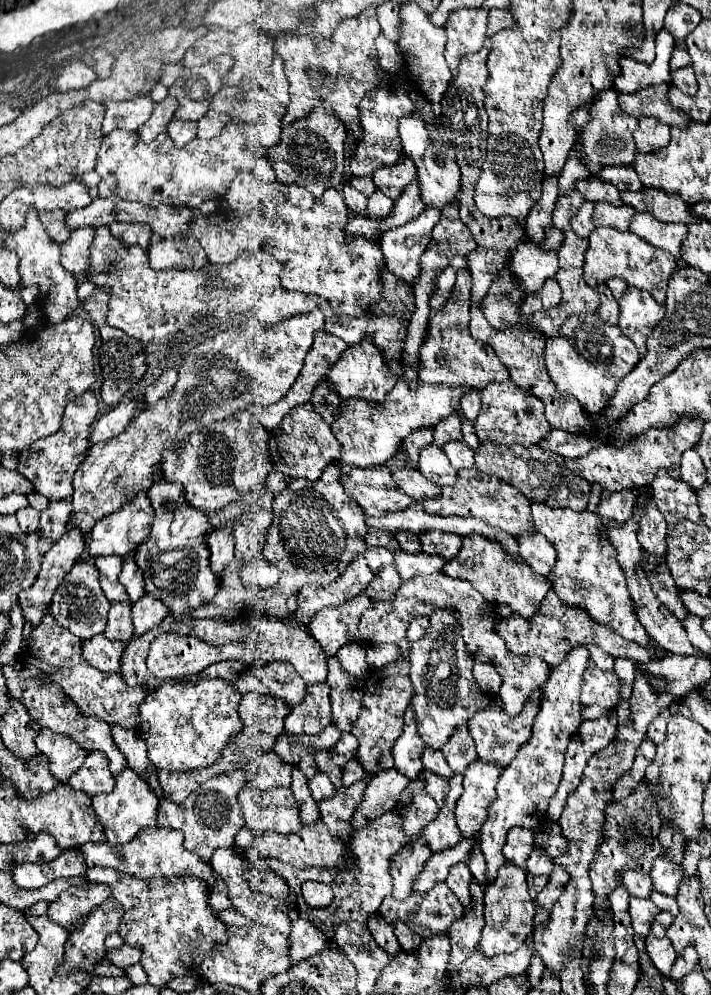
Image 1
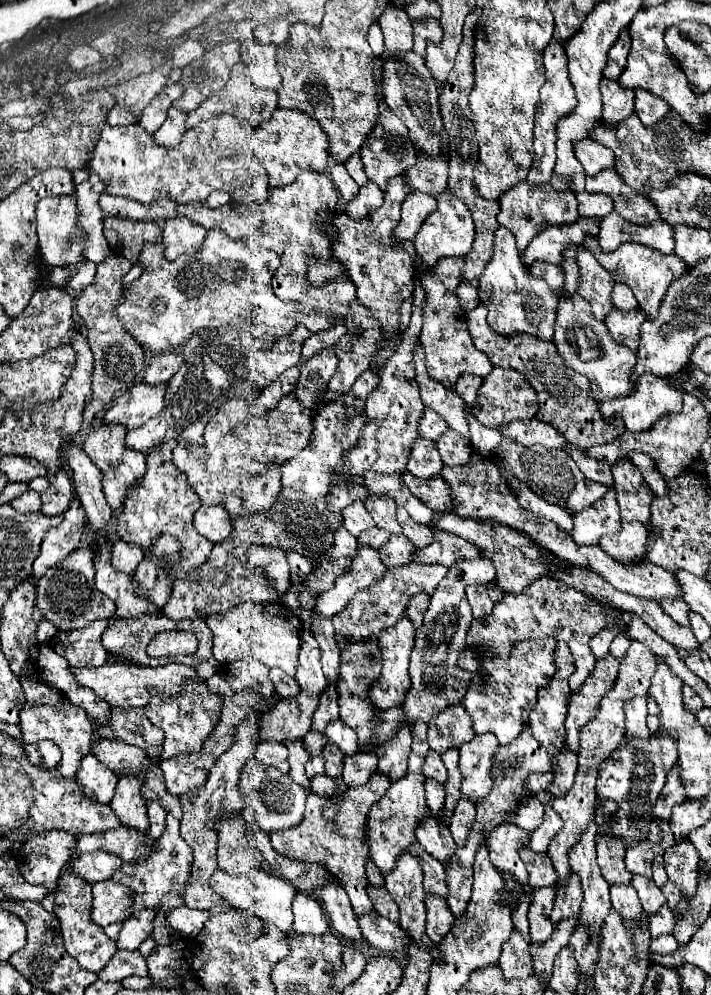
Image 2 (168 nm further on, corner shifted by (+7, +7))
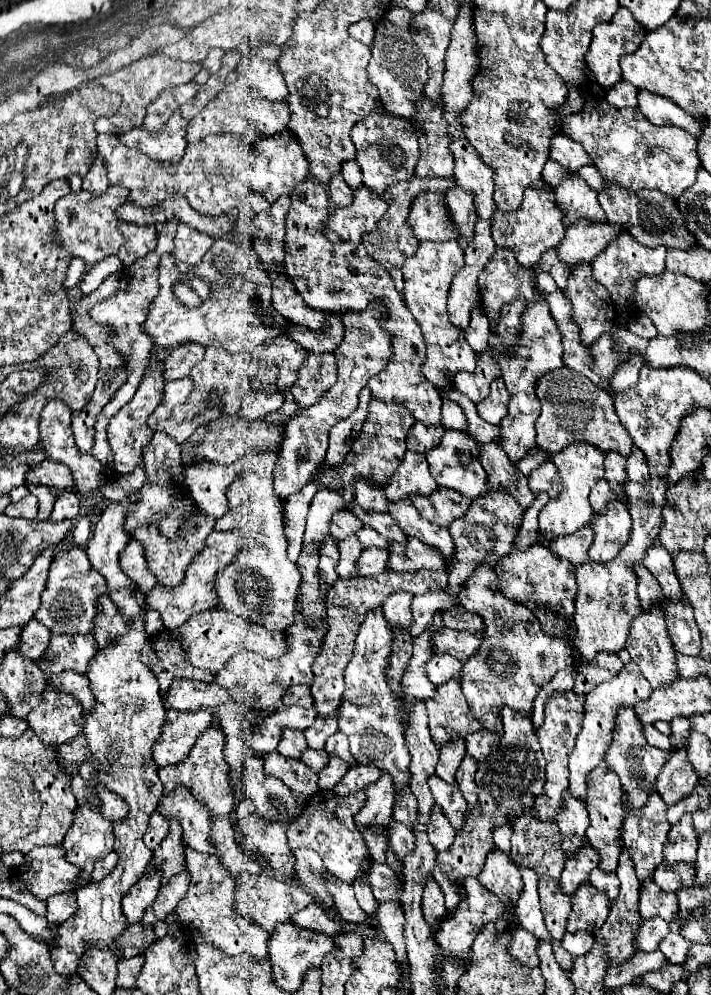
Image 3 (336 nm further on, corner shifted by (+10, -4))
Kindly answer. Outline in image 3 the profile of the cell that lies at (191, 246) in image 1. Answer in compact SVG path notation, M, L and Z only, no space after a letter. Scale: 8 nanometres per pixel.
M179 223L177 233L175 233L173 257L177 261L189 263L189 265L197 265L201 261L201 257L209 251L211 245L213 245L213 239L209 235L193 231L189 225Z

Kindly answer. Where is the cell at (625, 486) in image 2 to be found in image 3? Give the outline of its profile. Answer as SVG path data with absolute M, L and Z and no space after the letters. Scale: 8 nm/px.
M609 451L605 455L605 481L609 483L611 489L615 489L619 501L629 505L627 493L625 493L625 483L627 483L627 473L625 473L625 457Z

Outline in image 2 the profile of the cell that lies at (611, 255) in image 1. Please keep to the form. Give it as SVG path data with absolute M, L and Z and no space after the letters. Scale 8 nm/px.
M588 236L586 242L584 242L584 248L588 248L596 258L598 262L604 266L604 270L608 270L612 274L612 278L616 282L622 282L626 284L638 302L638 306L646 312L648 318L654 318L658 316L658 310L660 310L660 302L668 290L668 286L672 284L672 280L684 276L684 272L688 272L688 266L684 264L684 260L680 260L678 256L670 254L670 256L662 256L658 254L656 250L652 248L646 248L642 244L636 244L636 242L626 242L622 244L616 252L610 252L610 254L604 254L600 250L600 244L598 244L598 238L594 236Z

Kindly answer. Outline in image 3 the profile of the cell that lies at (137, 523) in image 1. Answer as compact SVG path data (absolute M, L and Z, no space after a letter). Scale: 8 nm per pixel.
M151 357L151 363L153 365L147 369L135 397L125 407L121 407L121 411L107 425L107 439L109 439L109 445L113 449L113 471L115 471L115 475L129 475L135 467L139 467L143 463L143 447L149 443L149 439L153 435L153 431L147 427L145 421L155 411L155 407L159 405L165 381L161 379L161 361Z

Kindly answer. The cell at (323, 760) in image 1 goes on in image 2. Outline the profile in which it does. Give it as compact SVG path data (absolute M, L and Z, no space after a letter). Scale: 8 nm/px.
M330 742L324 746L322 754L326 758L326 774L332 778L340 778L342 768L344 768L344 754L340 750L336 750L336 746Z

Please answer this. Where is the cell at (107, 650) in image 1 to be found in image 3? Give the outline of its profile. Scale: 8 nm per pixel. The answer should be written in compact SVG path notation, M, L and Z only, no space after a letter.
M91 633L89 635L53 635L45 655L39 659L39 667L45 673L61 673L61 671L71 669L85 675L95 653L97 653L97 643Z

